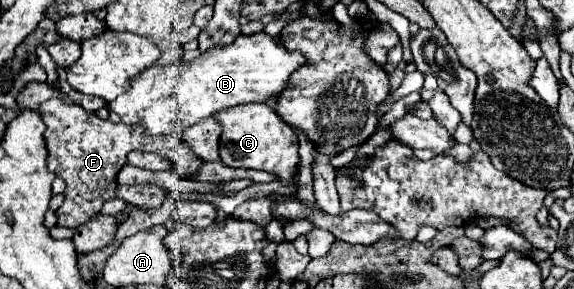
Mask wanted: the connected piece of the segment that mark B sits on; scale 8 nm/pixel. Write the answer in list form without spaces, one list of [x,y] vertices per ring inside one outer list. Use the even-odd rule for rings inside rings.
[[[264,31],[254,35],[238,35],[238,39],[232,45],[210,49],[190,63],[176,63],[170,67],[148,67],[146,71],[142,71],[142,75],[136,75],[130,81],[130,89],[118,95],[108,107],[114,113],[118,113],[118,117],[126,125],[140,123],[142,127],[146,127],[146,131],[150,131],[150,135],[182,135],[200,119],[210,117],[222,109],[236,107],[240,103],[264,103],[266,99],[280,95],[290,87],[290,75],[302,65],[306,65],[306,57],[300,51],[286,51],[276,37],[270,37]]]

